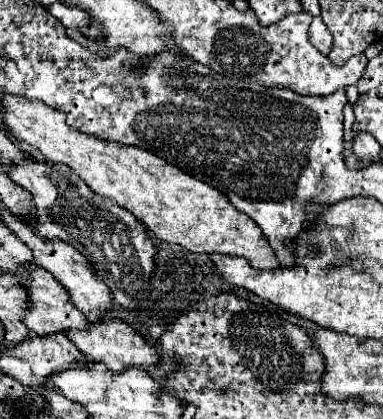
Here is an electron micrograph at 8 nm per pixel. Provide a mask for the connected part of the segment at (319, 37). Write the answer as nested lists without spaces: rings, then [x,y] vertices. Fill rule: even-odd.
[[[315,17],[311,21],[311,27],[309,27],[309,41],[313,47],[317,47],[323,55],[329,55],[331,47],[333,47],[333,39],[331,39],[331,33],[329,29],[325,27],[325,23],[321,23],[319,17]]]

